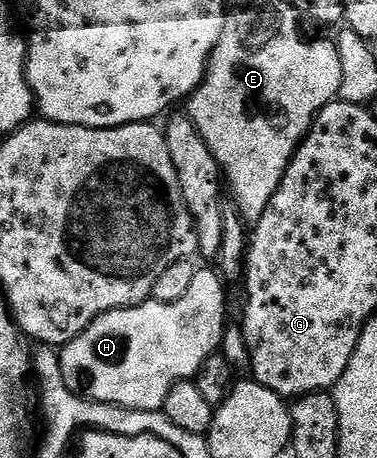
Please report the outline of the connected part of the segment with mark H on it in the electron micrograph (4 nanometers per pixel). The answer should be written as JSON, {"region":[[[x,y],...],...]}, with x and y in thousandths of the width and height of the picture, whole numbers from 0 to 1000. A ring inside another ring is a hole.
{"region":[[[528,587],[509,611],[509,629],[477,646],[477,655],[464,659],[414,659],[390,655],[374,659],[369,668],[332,668],[324,677],[292,677],[260,694],[244,699],[244,707],[212,734],[188,742],[170,764],[170,814],[175,821],[175,843],[196,860],[215,860],[218,867],[239,871],[244,878],[281,878],[292,886],[324,886],[332,895],[403,895],[427,897],[440,882],[440,867],[454,847],[472,834],[512,828],[525,814],[525,806],[541,795],[541,786],[570,771],[589,753],[592,723],[605,710],[599,694],[599,633],[592,609],[576,596],[557,590]]]}

